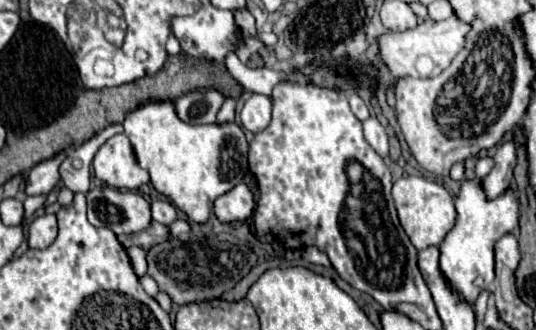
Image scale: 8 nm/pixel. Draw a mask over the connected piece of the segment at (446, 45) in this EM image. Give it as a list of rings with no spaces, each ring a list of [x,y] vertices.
[[[450,16],[448,20],[442,20],[442,22],[434,22],[426,18],[416,28],[382,34],[378,38],[378,56],[394,78],[402,78],[406,74],[416,78],[438,76],[442,70],[448,68],[452,58],[462,50],[466,32],[468,32],[468,24],[464,24],[456,16]]]

